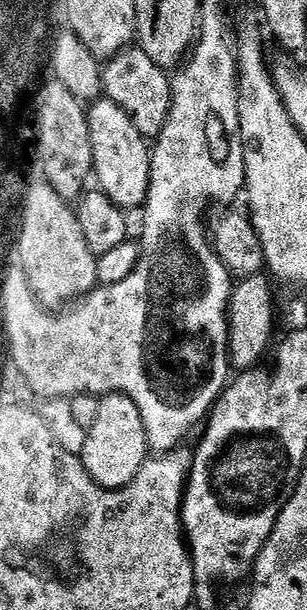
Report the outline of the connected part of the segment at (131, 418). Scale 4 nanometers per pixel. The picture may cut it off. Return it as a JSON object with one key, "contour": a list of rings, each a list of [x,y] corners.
{"contour":[[[120,392],[100,395],[98,400],[99,405],[96,408],[94,405],[93,415],[86,425],[87,437],[83,440],[81,459],[87,473],[102,488],[123,488],[149,458],[145,422],[141,422],[141,410]]]}

